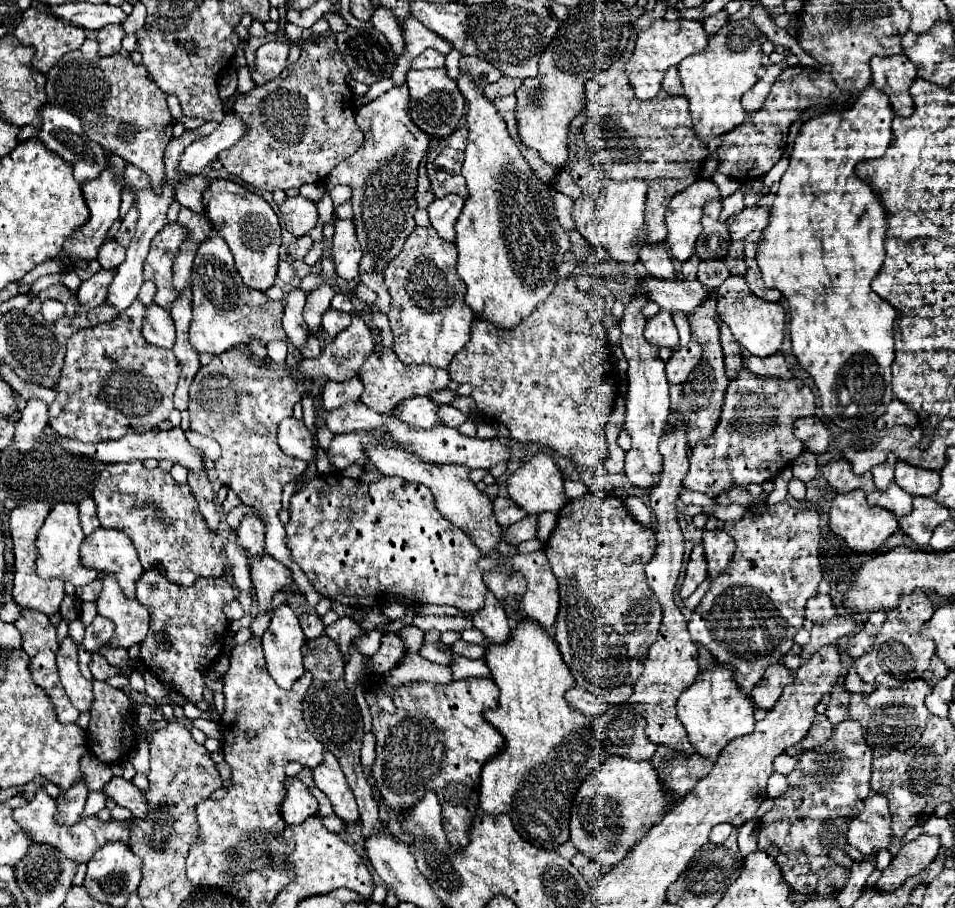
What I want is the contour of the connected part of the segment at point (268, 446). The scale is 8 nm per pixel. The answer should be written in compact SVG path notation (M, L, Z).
M231 349L215 357L209 365L203 365L189 389L189 415L191 431L211 437L221 445L221 457L215 461L217 477L223 485L231 487L245 505L257 505L265 521L265 552L285 567L291 569L299 591L307 595L307 603L315 607L321 597L299 565L293 561L286 544L284 524L279 521L281 507L281 487L289 481L299 479L307 461L285 455L277 445L277 427L285 417L293 415L293 405L301 399L305 391L311 391L311 381L297 381L291 375L291 367L283 363L273 363L271 369L259 361L245 357L239 349Z

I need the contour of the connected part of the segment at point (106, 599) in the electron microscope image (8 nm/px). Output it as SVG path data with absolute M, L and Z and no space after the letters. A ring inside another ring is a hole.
M109 573L103 575L103 589L97 599L97 611L115 623L115 635L109 641L111 645L129 649L131 645L137 645L145 639L149 611L137 599L125 597L117 585L117 577L109 577Z

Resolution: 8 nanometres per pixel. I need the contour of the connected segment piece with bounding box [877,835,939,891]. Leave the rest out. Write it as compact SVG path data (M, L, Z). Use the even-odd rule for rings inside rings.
M921 835L919 839L903 845L899 853L891 859L889 867L883 871L881 879L877 881L877 889L895 891L905 883L907 877L929 867L929 863L937 857L937 853L939 853L939 837L931 835Z

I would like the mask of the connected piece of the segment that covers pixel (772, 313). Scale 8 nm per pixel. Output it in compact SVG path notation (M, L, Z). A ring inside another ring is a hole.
M731 275L723 281L723 285L717 289L717 313L721 321L725 321L735 337L735 341L745 347L749 353L767 357L781 349L781 343L785 339L785 309L781 303L769 303L753 297L749 293L749 287L743 285L741 275Z

